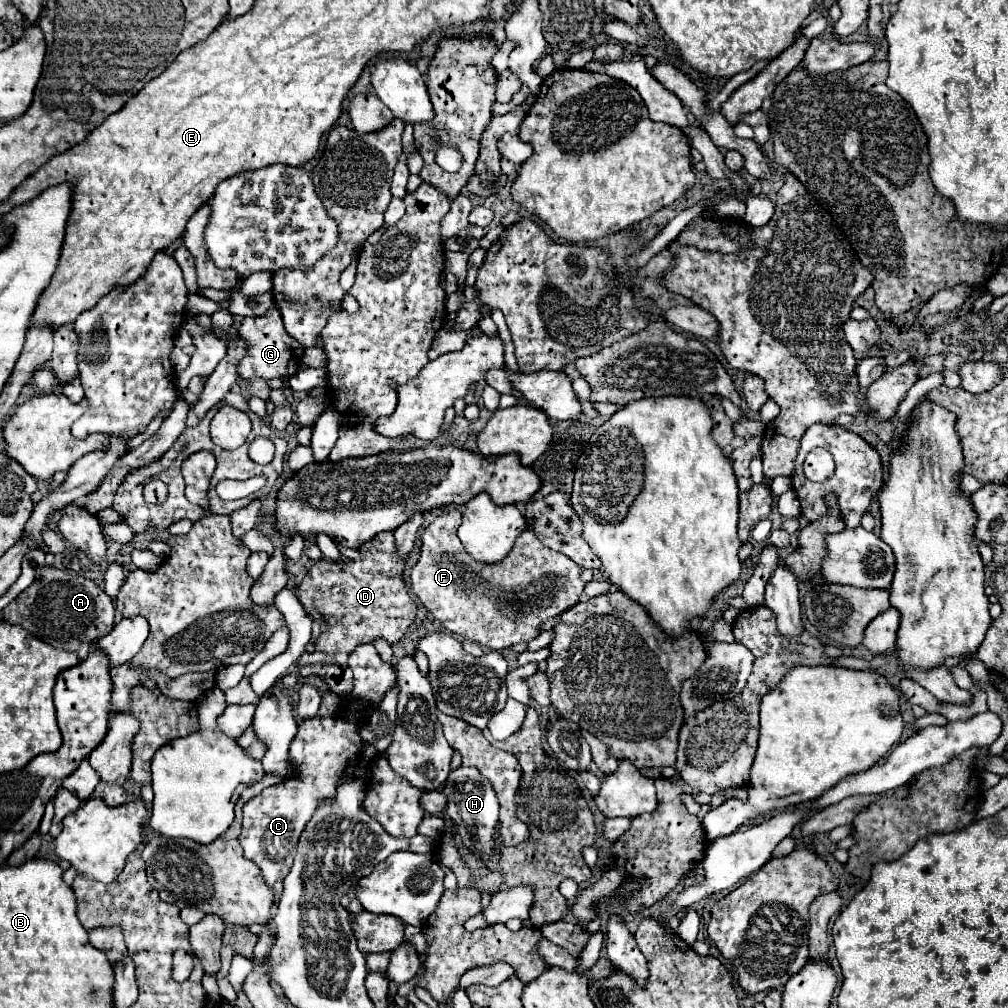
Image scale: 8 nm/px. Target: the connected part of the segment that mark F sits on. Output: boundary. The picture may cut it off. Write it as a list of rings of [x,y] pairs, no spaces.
[[[445,509],[443,515],[439,515],[425,531],[423,531],[423,547],[421,557],[411,571],[411,583],[413,591],[419,597],[419,601],[425,605],[427,611],[431,611],[445,629],[451,633],[457,633],[461,637],[467,637],[483,647],[489,649],[505,649],[519,641],[531,641],[535,639],[543,623],[555,615],[561,615],[569,607],[575,607],[579,603],[579,597],[585,589],[585,583],[581,581],[579,573],[581,567],[573,563],[567,555],[561,555],[559,551],[553,551],[545,547],[537,535],[531,529],[525,529],[517,543],[513,545],[513,551],[497,565],[485,567],[485,563],[477,563],[475,559],[469,559],[469,553],[465,551],[463,543],[459,541],[457,530],[462,522],[462,515],[457,509]]]

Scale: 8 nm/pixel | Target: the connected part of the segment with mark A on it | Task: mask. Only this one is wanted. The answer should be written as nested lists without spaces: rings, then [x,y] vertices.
[[[39,567],[35,573],[39,579],[35,579],[33,585],[29,585],[3,609],[3,619],[21,625],[31,635],[57,649],[75,651],[79,659],[85,659],[91,651],[91,645],[105,637],[115,625],[113,601],[93,581],[65,569]]]

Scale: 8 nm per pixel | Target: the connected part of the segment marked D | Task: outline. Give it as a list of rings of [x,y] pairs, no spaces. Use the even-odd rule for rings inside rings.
[[[379,533],[373,541],[363,543],[363,547],[357,551],[361,557],[353,561],[319,559],[297,589],[301,605],[307,611],[323,613],[327,623],[327,631],[321,633],[315,645],[315,653],[305,653],[299,657],[301,667],[309,663],[347,665],[347,657],[357,645],[371,643],[377,637],[393,645],[403,639],[405,631],[415,619],[417,605],[403,581],[403,569],[407,563],[397,555],[393,533]]]

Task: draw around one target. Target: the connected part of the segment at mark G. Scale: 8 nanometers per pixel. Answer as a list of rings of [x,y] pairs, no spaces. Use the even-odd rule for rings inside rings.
[[[275,305],[261,317],[245,317],[243,323],[239,325],[239,331],[241,331],[241,337],[247,341],[247,353],[237,367],[241,377],[261,377],[261,379],[269,381],[275,377],[285,379],[285,377],[291,377],[297,373],[303,349],[285,331],[283,321],[281,321],[281,313]]]

